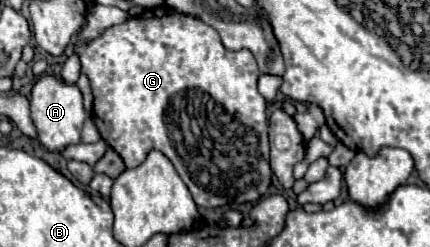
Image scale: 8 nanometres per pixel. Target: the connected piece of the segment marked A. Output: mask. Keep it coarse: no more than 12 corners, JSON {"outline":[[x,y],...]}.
{"outline":[[44,74],[30,110],[48,152],[80,142],[78,86]]}

